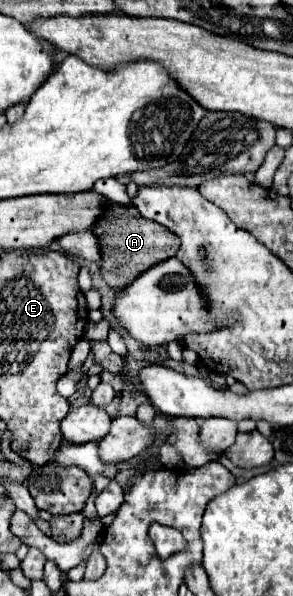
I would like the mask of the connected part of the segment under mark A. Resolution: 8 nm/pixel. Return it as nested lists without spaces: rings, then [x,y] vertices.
[[[112,204],[106,212],[106,216],[92,228],[92,232],[98,236],[102,246],[102,276],[108,282],[110,288],[122,290],[130,280],[136,280],[138,274],[146,272],[150,264],[158,264],[162,260],[172,258],[178,252],[178,236],[170,234],[170,230],[162,228],[158,222],[146,220],[140,216],[140,212],[130,206],[116,206]]]

